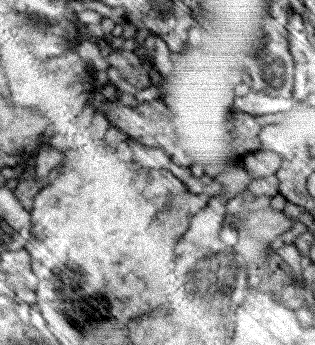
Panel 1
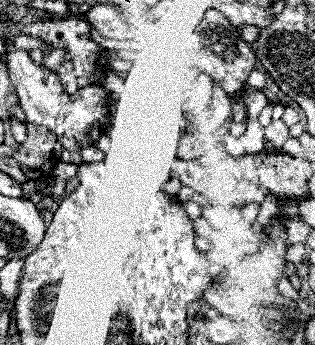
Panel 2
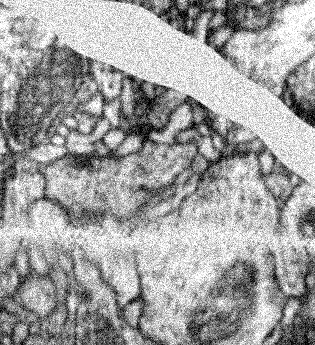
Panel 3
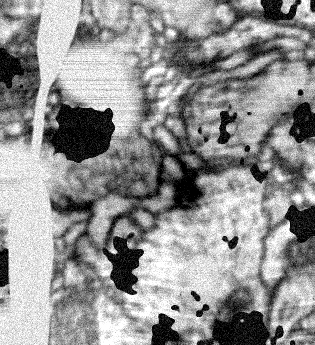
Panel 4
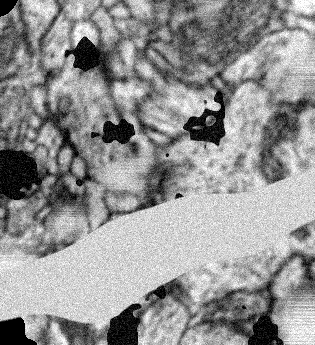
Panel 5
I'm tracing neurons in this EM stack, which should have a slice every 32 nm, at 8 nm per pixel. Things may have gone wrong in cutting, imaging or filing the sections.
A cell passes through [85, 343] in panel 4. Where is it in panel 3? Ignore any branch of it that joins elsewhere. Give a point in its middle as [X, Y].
[92, 340]

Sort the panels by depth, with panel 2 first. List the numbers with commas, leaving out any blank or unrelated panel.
2, 1, 3, 5, 4

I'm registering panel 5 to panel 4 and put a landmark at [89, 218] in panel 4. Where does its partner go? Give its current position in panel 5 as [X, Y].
[125, 74]

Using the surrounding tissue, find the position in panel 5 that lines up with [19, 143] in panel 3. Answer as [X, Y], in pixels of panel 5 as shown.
[15, 87]

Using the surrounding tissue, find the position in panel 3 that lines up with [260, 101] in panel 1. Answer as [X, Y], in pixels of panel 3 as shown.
[40, 151]

